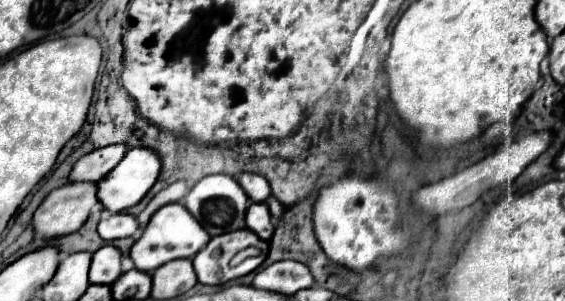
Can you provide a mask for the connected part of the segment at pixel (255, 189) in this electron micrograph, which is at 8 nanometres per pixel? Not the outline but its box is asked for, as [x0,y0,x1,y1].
[234,172,270,202]

